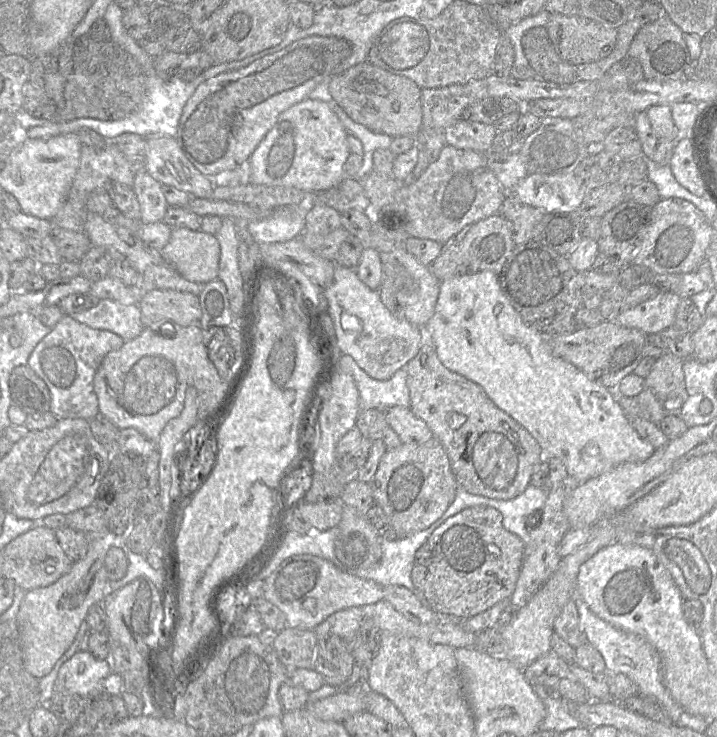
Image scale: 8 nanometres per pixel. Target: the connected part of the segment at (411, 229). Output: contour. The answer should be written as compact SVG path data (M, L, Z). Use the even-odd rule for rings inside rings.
M445 145L438 159L413 183L402 184L406 232L444 245L463 228L500 211L507 192L489 169L488 153Z

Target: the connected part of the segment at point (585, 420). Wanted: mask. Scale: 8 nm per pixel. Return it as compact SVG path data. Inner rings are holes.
M486 270L440 281L440 291L435 312L425 325L425 329L426 341L429 341L433 345L442 364L449 370L479 384L498 408L520 423L537 440L543 450L543 455L558 457L563 462L568 477L572 482L584 483L621 463L646 460L655 451L654 447L643 439L629 423L628 417L621 409L616 394L612 390L595 382L572 363L555 355L543 334L524 322L521 315L516 311L508 297L502 291L496 273Z

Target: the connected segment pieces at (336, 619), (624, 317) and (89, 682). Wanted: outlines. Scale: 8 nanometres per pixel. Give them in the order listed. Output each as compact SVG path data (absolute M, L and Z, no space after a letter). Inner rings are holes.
M362 607L339 610L327 617L314 629L317 640L332 635L340 638L356 637L363 618Z
M662 292L638 305L623 310L615 321L636 328L647 335L657 334L673 326L681 297L675 292Z
M79 650L61 666L55 691L92 698L98 695L98 683L112 672L107 660L95 658L88 650Z

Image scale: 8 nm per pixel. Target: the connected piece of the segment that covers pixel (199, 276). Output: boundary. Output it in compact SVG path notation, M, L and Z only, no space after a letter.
M185 227L172 228L170 239L160 253L191 282L207 283L218 278L220 245L212 234Z

